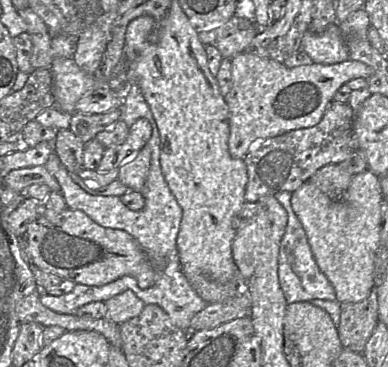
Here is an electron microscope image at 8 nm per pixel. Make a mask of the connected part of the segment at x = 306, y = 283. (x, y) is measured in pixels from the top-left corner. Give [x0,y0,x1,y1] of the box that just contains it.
[275,191,336,304]

